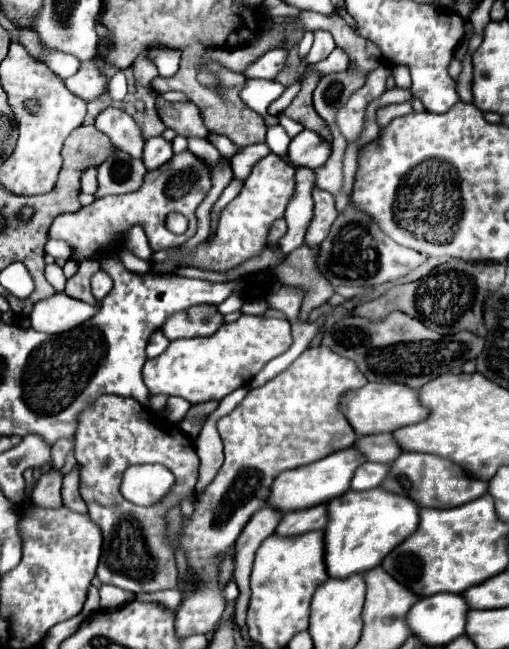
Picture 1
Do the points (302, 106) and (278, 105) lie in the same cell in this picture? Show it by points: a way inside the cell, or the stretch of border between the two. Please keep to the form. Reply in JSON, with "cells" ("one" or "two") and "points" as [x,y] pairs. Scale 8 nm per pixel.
{"cells":"two","points":[[283,112],[283,110],[286,110],[290,106],[290,103],[293,101],[293,98],[301,89],[301,81]]}

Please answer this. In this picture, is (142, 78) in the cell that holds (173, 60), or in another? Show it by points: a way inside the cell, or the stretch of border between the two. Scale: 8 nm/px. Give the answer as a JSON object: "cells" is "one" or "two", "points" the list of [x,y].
{"cells":"two","points":[[159,77],[155,61],[152,61],[151,56],[157,50],[172,49]]}

